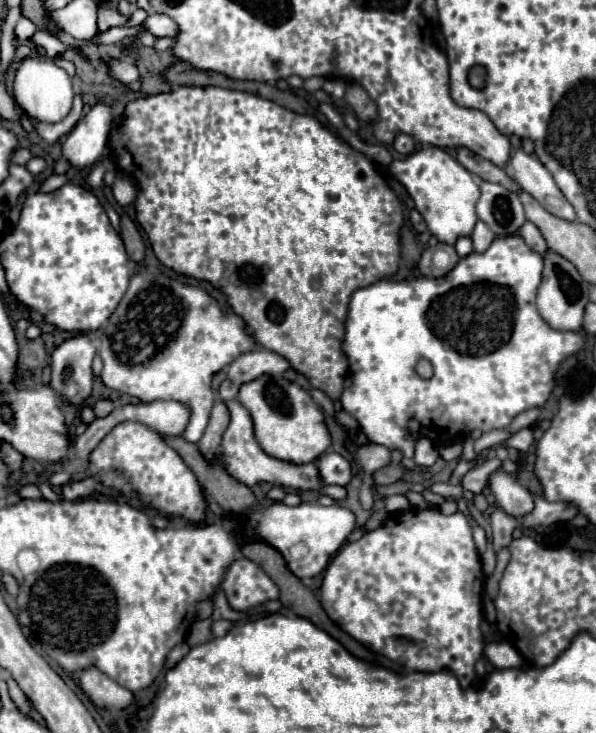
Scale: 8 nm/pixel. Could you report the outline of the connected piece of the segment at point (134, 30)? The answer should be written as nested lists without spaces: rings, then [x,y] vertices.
[[[142,24],[140,26],[132,26],[132,28],[128,28],[128,26],[112,26],[106,32],[98,32],[94,38],[90,38],[90,42],[94,46],[100,46],[100,44],[116,44],[116,42],[124,40],[126,36],[136,36],[140,32],[148,32],[148,30]]]

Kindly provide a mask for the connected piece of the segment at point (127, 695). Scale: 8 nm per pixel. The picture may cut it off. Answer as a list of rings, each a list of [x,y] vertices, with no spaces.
[[[86,668],[78,672],[78,680],[82,690],[104,708],[126,708],[132,702],[132,692],[116,684],[112,678],[108,678],[98,668]]]

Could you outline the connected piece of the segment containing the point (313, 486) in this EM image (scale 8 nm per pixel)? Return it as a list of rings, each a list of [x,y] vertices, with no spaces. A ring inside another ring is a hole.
[[[226,400],[226,408],[228,408],[228,414],[230,414],[230,424],[228,424],[226,434],[222,436],[218,456],[224,456],[224,464],[228,464],[228,472],[232,472],[232,476],[236,476],[236,480],[240,480],[242,484],[248,484],[248,486],[252,486],[256,482],[272,482],[272,484],[278,484],[282,488],[318,490],[322,494],[328,494],[334,500],[346,498],[346,490],[342,486],[324,486],[320,482],[318,468],[314,464],[292,464],[292,462],[284,462],[284,460],[268,456],[260,448],[260,444],[256,442],[250,412],[238,400]]]

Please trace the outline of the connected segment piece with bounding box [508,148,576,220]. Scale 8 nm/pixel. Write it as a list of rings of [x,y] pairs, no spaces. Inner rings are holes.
[[[522,148],[512,150],[508,160],[508,174],[516,180],[520,190],[536,198],[550,214],[564,220],[576,220],[572,204],[556,186],[552,174],[544,168],[540,160],[532,158]]]

